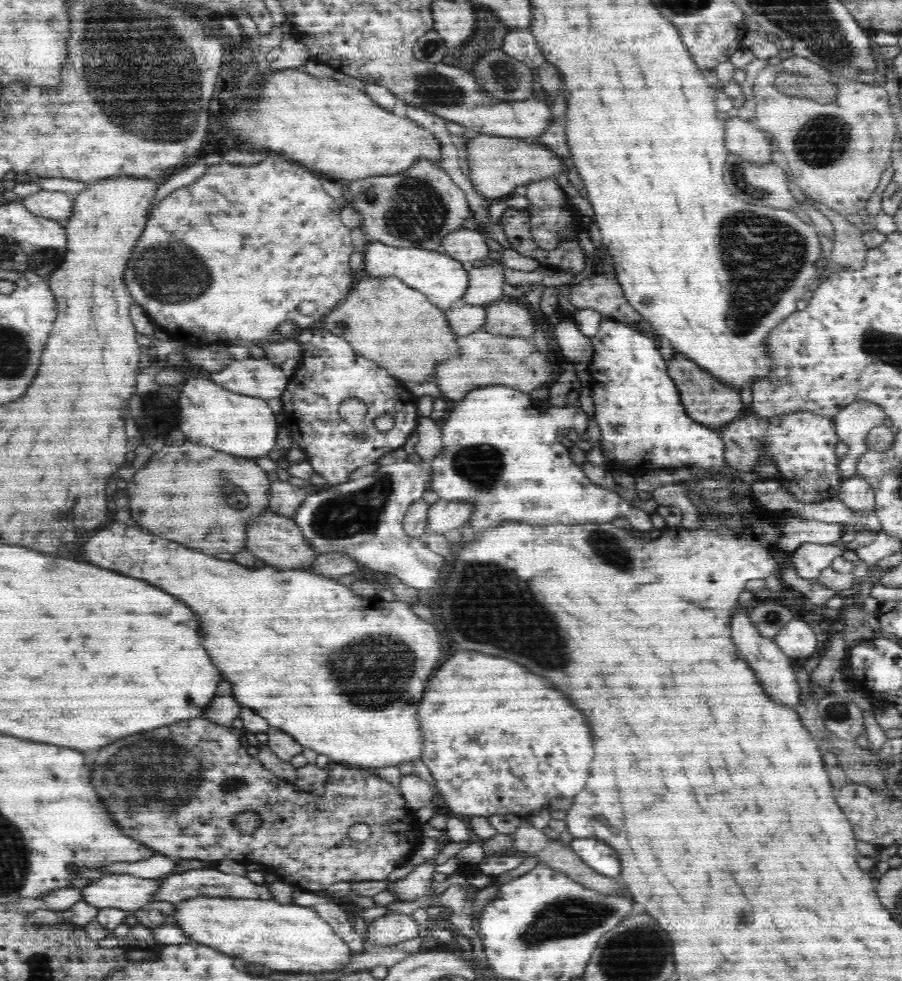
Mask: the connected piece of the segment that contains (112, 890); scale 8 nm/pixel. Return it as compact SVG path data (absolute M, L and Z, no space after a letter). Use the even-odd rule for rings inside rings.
M107 873L100 878L84 880L84 884L76 889L80 891L80 898L92 906L112 904L133 912L152 901L150 896L156 886L158 880L132 874Z

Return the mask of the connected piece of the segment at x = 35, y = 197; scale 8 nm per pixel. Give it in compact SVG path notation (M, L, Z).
M44 189L20 197L18 202L35 216L56 220L62 225L70 217L71 205L73 204L72 196Z

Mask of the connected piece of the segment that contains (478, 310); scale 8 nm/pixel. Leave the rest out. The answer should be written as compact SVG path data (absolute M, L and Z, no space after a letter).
M464 302L464 305L459 308L446 308L446 312L443 313L450 327L450 333L456 337L478 331L486 318L483 305L467 302Z

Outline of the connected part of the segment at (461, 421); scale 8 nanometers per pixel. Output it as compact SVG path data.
M484 384L480 388L474 388L470 392L466 392L464 398L460 398L452 410L448 412L448 416L442 423L442 428L440 430L442 437L442 450L431 459L434 474L434 482L431 485L431 489L437 492L439 498L445 498L446 500L473 500L477 502L478 510L477 513L474 513L474 516L466 522L471 526L471 532L476 532L483 528L484 526L494 526L494 524L500 524L504 520L526 520L526 522L534 522L534 524L552 524L552 522L562 522L562 524L574 524L574 522L592 522L592 520L598 520L600 522L606 522L614 520L618 517L626 517L630 520L630 524L636 530L640 532L650 532L654 530L654 524L652 524L652 518L650 514L642 511L642 509L634 509L628 501L625 501L618 495L617 492L609 491L604 489L601 486L592 484L592 482L586 477L582 467L576 465L570 453L568 452L569 448L562 444L560 437L563 435L567 436L576 436L580 434L583 430L587 428L587 416L582 410L582 406L579 401L576 401L576 404L566 404L566 406L556 406L556 404L544 404L542 406L542 400L534 401L530 392L522 392L522 390L516 390L512 386L506 386L506 384Z

